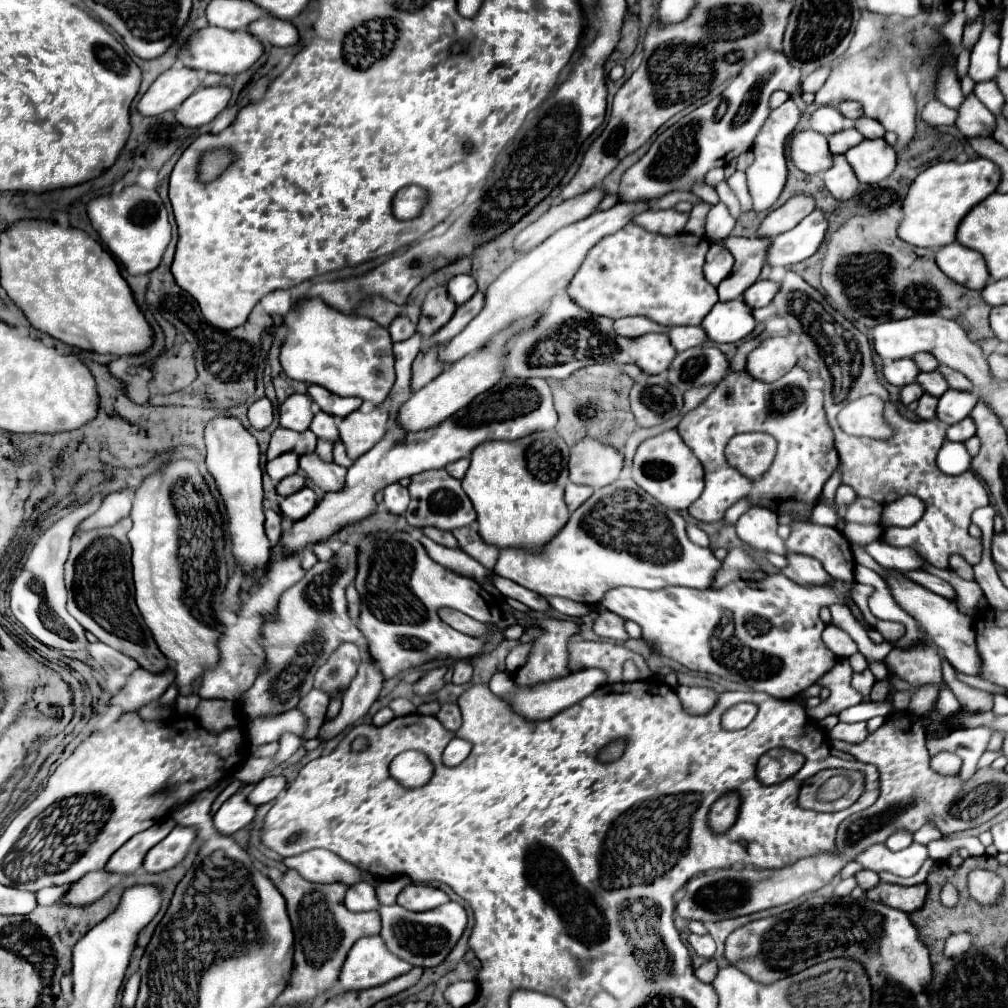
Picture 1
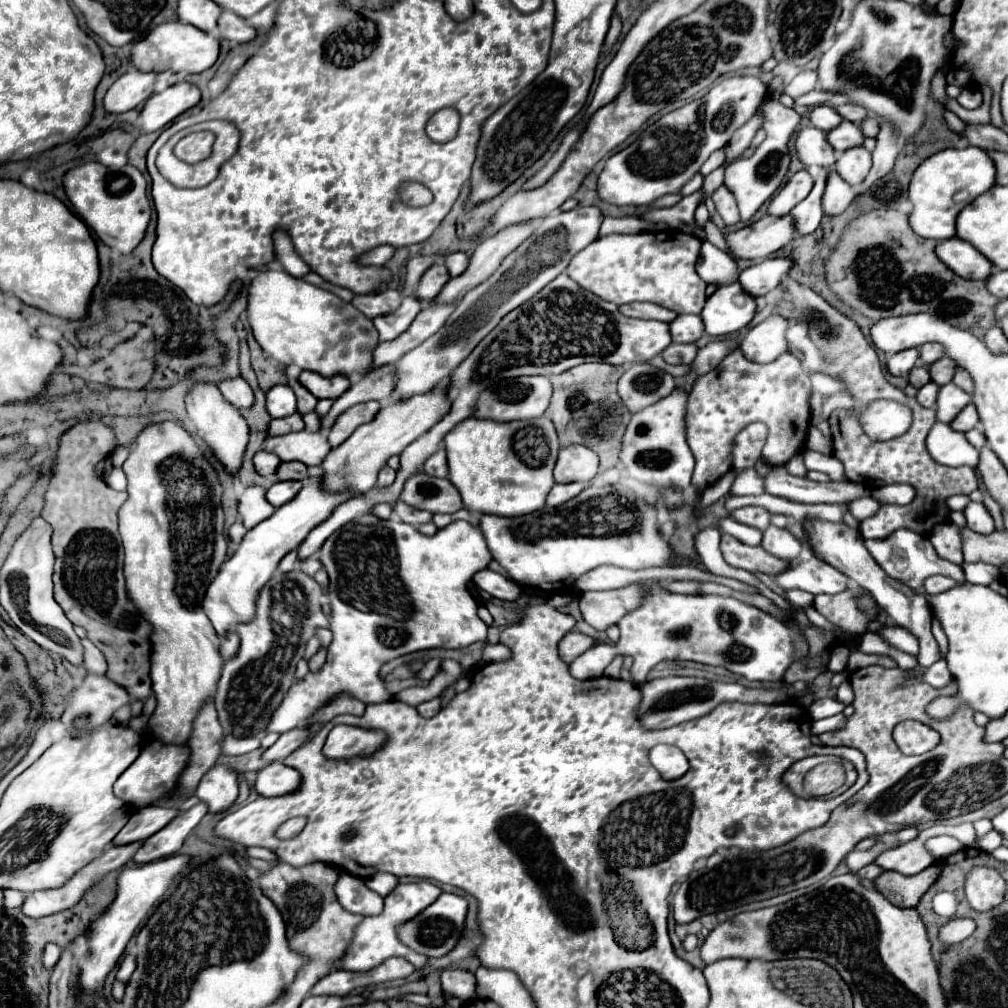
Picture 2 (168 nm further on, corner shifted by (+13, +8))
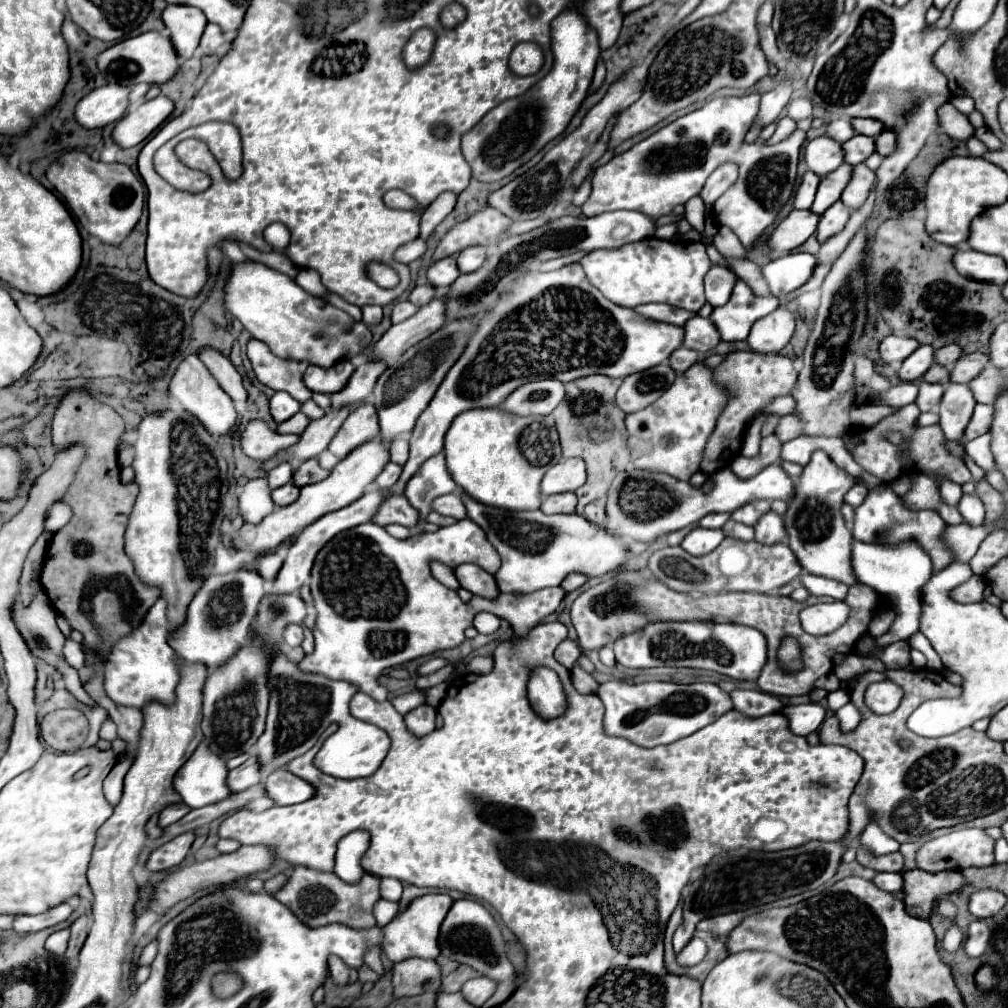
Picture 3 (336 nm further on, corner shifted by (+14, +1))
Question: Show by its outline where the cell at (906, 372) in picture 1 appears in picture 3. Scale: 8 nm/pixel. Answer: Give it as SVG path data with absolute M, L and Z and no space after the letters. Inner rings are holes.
M919 345L917 351L913 351L899 367L897 375L901 381L917 381L925 375L925 371L933 365L933 347L931 345Z

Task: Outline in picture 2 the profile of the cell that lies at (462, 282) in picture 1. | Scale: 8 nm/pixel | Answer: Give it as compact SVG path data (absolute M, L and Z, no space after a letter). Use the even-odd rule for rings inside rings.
M452 252L446 256L446 266L450 270L450 276L460 276L470 262L470 256L466 252Z

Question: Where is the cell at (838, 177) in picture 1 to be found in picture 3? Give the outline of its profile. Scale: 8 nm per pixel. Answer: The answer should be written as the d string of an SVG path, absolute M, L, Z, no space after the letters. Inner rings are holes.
M835 201L823 215L821 215L821 221L817 225L817 239L823 243L825 239L829 239L831 235L839 233L845 223L849 219L849 209L841 203L841 201Z

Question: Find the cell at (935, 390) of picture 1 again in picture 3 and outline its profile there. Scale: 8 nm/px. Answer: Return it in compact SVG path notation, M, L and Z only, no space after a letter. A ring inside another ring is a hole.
M971 353L971 355L959 357L959 361L955 363L955 367L949 373L949 381L951 383L969 383L987 365L987 361L989 361L989 357L985 353Z

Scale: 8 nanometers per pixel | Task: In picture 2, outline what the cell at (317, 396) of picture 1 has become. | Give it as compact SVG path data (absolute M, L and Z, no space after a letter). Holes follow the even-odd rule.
M302 370L298 380L316 398L332 398L332 400L336 400L338 396L342 396L350 388L348 376L340 376L340 374L336 374L334 378L322 378L322 374L314 374L310 370Z

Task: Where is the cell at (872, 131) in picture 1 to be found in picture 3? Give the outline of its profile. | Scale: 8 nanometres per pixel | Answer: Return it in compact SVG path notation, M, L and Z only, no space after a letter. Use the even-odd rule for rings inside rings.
M883 129L877 137L875 137L875 147L879 155L889 155L895 149L895 133L889 133L889 129Z

